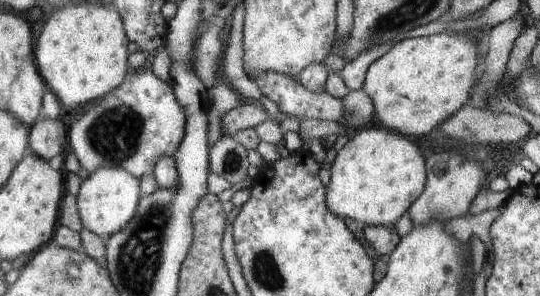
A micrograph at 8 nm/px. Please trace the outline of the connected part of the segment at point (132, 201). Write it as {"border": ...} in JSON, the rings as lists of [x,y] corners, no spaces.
{"border":[[[100,167],[93,170],[87,179],[82,180],[75,197],[82,226],[104,240],[116,231],[121,231],[137,211],[141,197],[139,182],[140,179],[125,168]]]}

